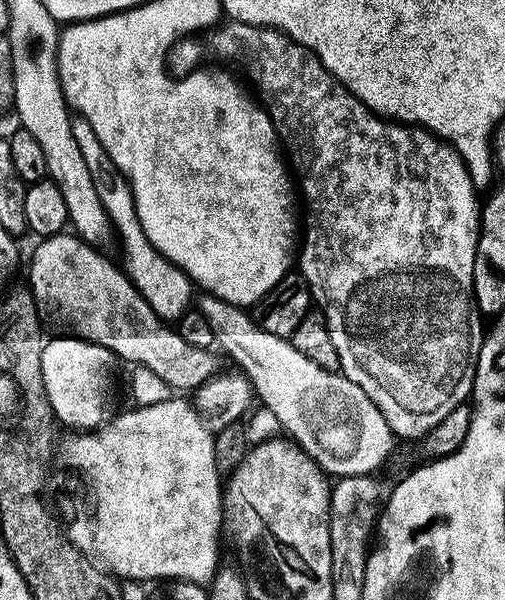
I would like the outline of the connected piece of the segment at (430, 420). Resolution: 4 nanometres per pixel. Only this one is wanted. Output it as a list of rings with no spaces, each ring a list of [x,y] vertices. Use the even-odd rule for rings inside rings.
[[[229,21],[227,25],[228,27],[225,28],[224,35],[220,38],[221,44],[224,46],[230,45],[232,38],[236,41],[236,46],[240,49],[241,56],[244,57],[244,66],[248,69],[248,74],[252,77],[253,84],[260,89],[261,95],[259,94],[259,97],[262,99],[262,105],[264,109],[267,110],[270,120],[276,129],[279,141],[286,151],[287,157],[290,159],[291,169],[295,171],[295,173],[297,170],[297,172],[304,177],[304,194],[302,190],[302,198],[303,201],[304,198],[308,201],[308,215],[306,215],[305,218],[303,215],[302,222],[303,225],[304,222],[308,225],[308,231],[306,231],[305,234],[303,231],[302,234],[302,245],[298,250],[298,266],[300,262],[298,270],[304,281],[308,283],[308,289],[312,292],[315,305],[324,313],[324,319],[326,320],[328,331],[330,332],[330,340],[334,340],[334,349],[338,351],[338,360],[340,361],[339,373],[345,374],[350,380],[354,380],[354,384],[358,384],[358,388],[362,388],[362,392],[366,392],[366,396],[370,396],[370,400],[374,400],[378,412],[382,412],[382,416],[390,424],[393,435],[395,435],[397,439],[413,438],[413,440],[419,440],[423,438],[425,434],[429,434],[435,426],[442,424],[442,420],[446,420],[446,416],[450,416],[450,412],[454,412],[454,408],[465,405],[465,403],[469,401],[472,385],[474,384],[474,376],[476,375],[478,356],[480,355],[480,349],[486,337],[486,326],[480,323],[480,321],[482,321],[482,315],[476,306],[476,296],[474,294],[474,264],[476,263],[476,249],[478,248],[478,240],[480,239],[480,215],[482,213],[482,206],[479,201],[476,203],[476,190],[472,187],[472,178],[468,175],[467,164],[464,163],[467,161],[465,161],[460,151],[457,150],[455,146],[445,142],[443,138],[437,138],[436,135],[430,133],[428,130],[424,129],[424,127],[415,124],[401,124],[395,120],[380,117],[379,114],[373,112],[366,104],[362,104],[362,100],[355,98],[341,82],[337,82],[334,75],[322,65],[320,57],[318,57],[314,51],[308,50],[302,44],[289,38],[287,34],[275,28],[247,26],[245,22]]]

